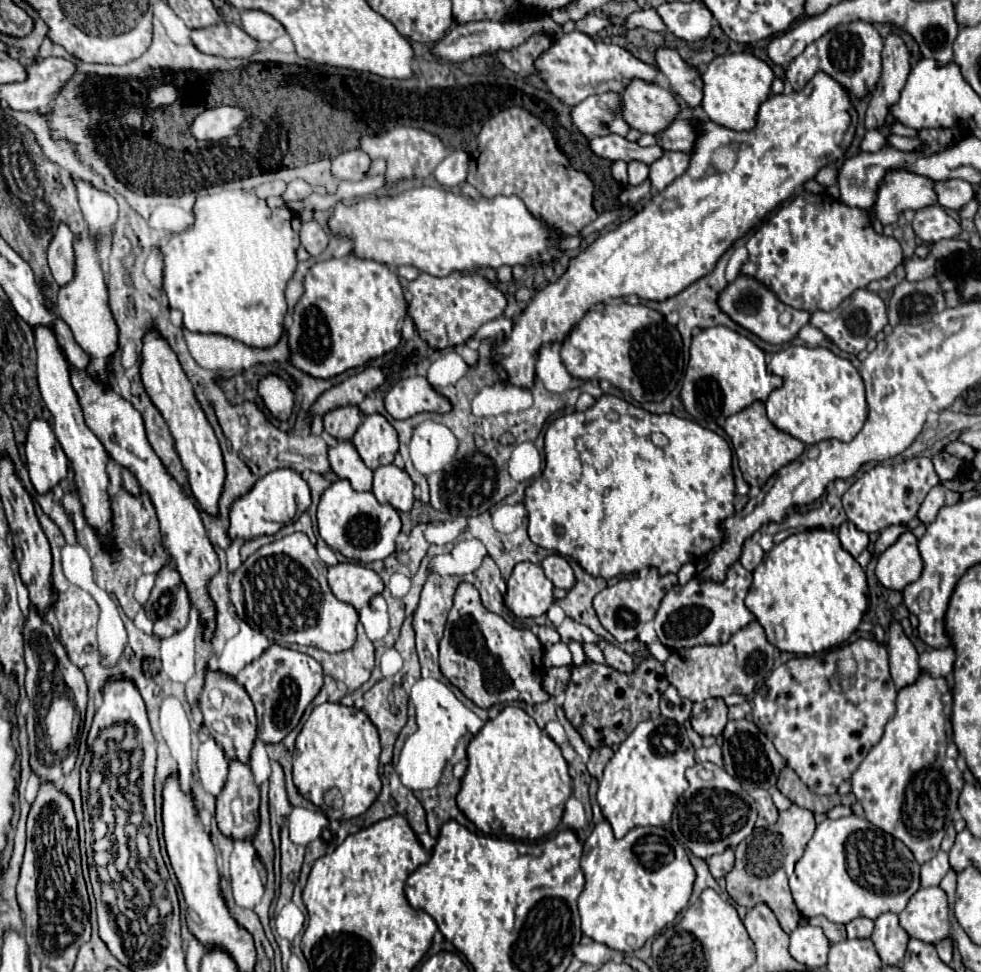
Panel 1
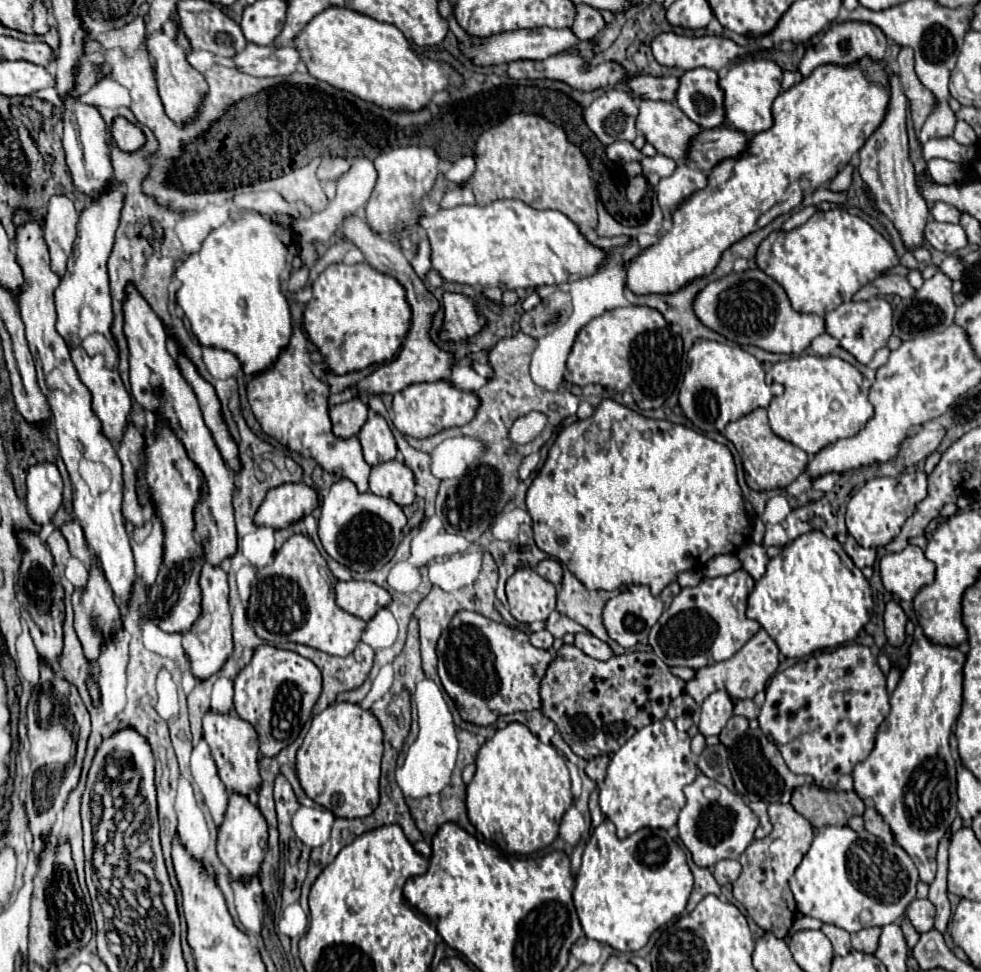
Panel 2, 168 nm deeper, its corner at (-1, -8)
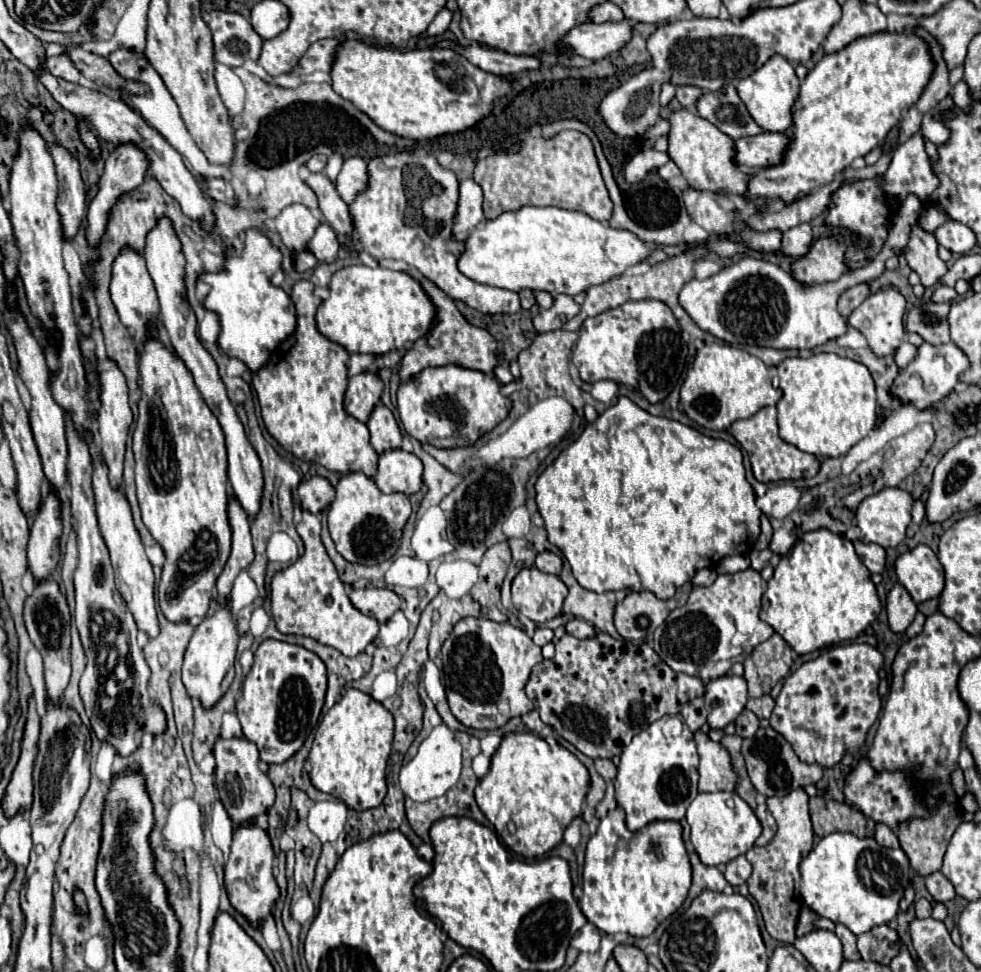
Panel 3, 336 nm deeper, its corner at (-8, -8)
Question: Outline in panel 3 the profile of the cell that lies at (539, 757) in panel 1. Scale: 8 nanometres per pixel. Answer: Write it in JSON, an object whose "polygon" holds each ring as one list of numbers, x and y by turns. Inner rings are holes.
{"polygon":[[509,733,491,759,489,773,479,781,475,799,499,835,499,815,509,815,515,823,511,839,503,839,517,855,541,857,563,839,567,825,581,815,583,799,589,791,587,767,565,747,549,745,535,733]]}

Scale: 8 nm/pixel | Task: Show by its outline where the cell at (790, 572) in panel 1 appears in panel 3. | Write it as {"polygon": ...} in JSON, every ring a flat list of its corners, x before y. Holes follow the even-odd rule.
{"polygon":[[829,529,805,533,791,551,781,557,761,605,761,619,799,655,857,639,879,613,881,601,869,569,857,557,853,543]]}

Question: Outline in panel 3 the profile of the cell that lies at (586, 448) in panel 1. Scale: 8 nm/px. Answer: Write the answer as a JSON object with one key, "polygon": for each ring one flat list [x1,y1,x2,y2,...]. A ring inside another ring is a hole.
{"polygon":[[619,397,617,403,609,409,605,409,597,421,589,423,581,437,571,443,567,449,561,451,561,455,539,475,535,483,537,491,537,507,539,513,545,521,545,529,549,533,549,543,561,549,565,559,569,561,575,579,579,581,581,587,595,591,595,593,605,593,605,591,617,591,617,589,631,589,631,591,651,591,659,599,671,599,675,595,675,589,681,587,683,583,691,581,693,575,699,569,705,567,717,567,719,561,727,555,747,555,753,549,753,543,757,541,761,527,761,509,755,505,755,493,749,481,745,479,745,467,743,467,743,455,741,451,731,445,729,441,723,439,713,439,697,429,691,429,679,421,667,419,667,417,655,417,641,407,637,407,631,399]]}

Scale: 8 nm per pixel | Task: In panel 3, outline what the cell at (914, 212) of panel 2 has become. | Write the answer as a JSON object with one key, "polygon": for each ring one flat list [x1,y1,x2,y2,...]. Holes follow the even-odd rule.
{"polygon":[[919,225,913,227,909,243,907,243,907,253,905,259,909,267,921,277,921,285,925,289,935,287,941,275,947,271,947,263,939,259,937,255,937,241,931,233,923,231]]}

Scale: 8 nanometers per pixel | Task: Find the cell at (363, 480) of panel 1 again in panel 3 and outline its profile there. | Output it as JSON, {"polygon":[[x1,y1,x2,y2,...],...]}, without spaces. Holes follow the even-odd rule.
{"polygon":[[311,281,295,283,291,299,297,309,297,327,293,335,271,353,265,367,253,373,263,423,273,439,301,461,315,461,337,473,359,471,373,477,377,473,377,453,369,443,367,425,353,419,343,407,349,379,349,353,319,333,315,311,323,301,313,289,315,285]]}

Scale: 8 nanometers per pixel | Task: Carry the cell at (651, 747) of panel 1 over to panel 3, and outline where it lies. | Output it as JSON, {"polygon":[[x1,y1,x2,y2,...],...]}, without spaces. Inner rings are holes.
{"polygon":[[665,715,635,735,621,755,619,773,615,779,615,797,619,807,627,813,629,831,639,831,647,823,659,819,681,821,689,803,697,797,697,747,693,733,685,727,681,715,677,715,677,719,681,725,677,725,675,735,669,731,671,717]]}

